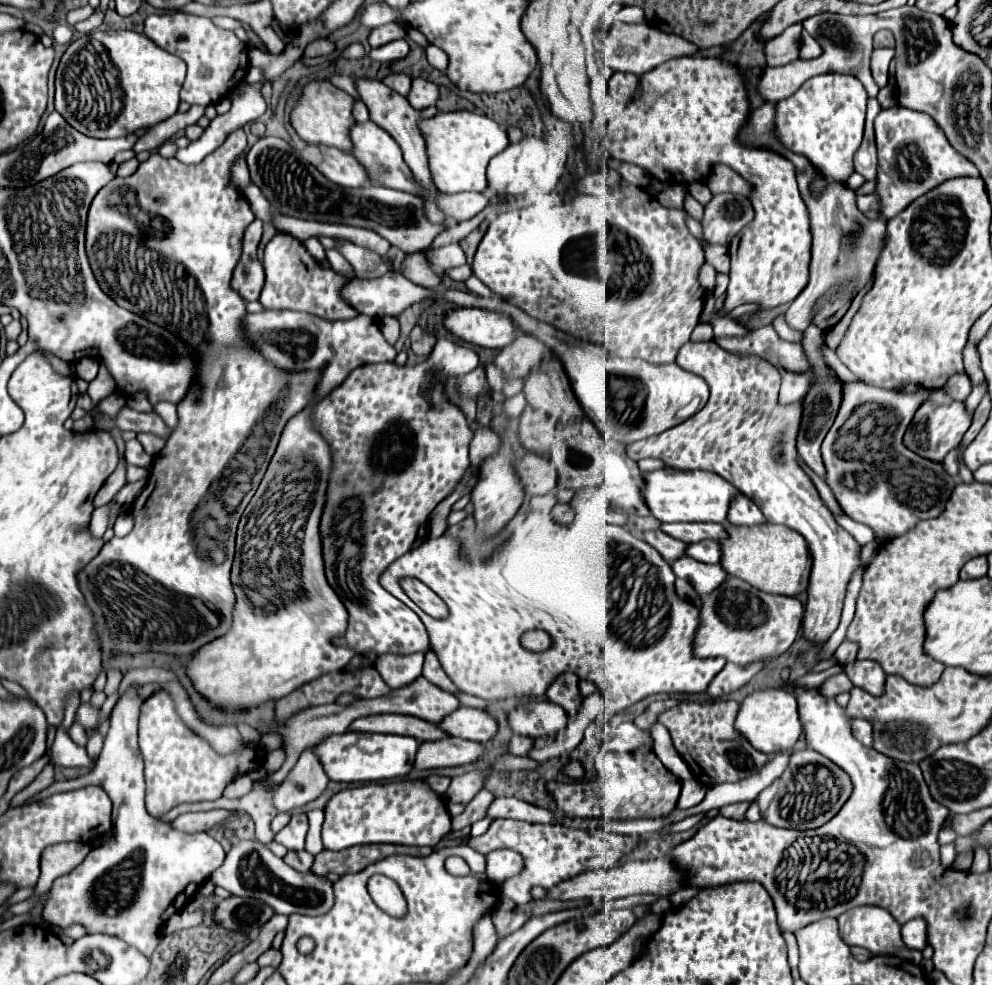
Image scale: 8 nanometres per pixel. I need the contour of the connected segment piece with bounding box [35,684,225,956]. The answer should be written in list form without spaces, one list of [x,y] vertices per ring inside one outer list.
[[[135,684],[127,686],[127,690],[123,692],[123,696],[119,698],[119,702],[115,704],[115,708],[111,712],[111,728],[105,736],[105,746],[97,758],[97,766],[87,776],[53,784],[51,788],[47,788],[39,796],[35,796],[35,800],[47,798],[51,792],[77,790],[77,788],[83,788],[85,784],[95,784],[95,786],[101,786],[113,802],[113,816],[111,816],[113,840],[111,840],[111,844],[105,844],[105,846],[89,852],[87,858],[77,868],[73,868],[69,874],[59,876],[53,882],[45,908],[43,908],[43,918],[51,926],[69,928],[71,924],[81,924],[87,928],[87,934],[101,932],[101,934],[121,938],[129,946],[135,946],[145,956],[151,956],[155,952],[155,948],[159,946],[161,926],[167,922],[169,916],[183,910],[187,900],[197,892],[197,886],[201,882],[205,882],[223,864],[225,850],[221,848],[221,844],[215,838],[211,838],[205,832],[199,832],[199,834],[175,832],[171,828],[171,824],[157,820],[147,812],[145,802],[143,802],[143,794],[145,794],[143,758],[137,748],[137,722],[139,722],[141,704],[143,704],[143,698],[139,696],[139,690],[135,688]]]

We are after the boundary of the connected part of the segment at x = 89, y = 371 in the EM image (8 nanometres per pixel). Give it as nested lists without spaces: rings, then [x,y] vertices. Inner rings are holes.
[[[83,358],[83,360],[75,362],[75,374],[77,374],[77,378],[83,378],[83,380],[91,382],[97,376],[97,360]]]

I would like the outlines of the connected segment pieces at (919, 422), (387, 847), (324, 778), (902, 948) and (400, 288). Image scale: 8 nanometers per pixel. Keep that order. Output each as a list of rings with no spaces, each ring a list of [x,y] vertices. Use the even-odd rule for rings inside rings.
[[[933,390],[931,400],[921,404],[911,426],[907,428],[905,446],[911,448],[913,452],[917,452],[919,456],[927,456],[931,460],[941,462],[945,458],[945,454],[961,442],[961,438],[969,430],[969,426],[971,426],[971,414],[967,412],[965,404],[949,398],[943,390]]]
[[[369,844],[363,848],[349,848],[347,852],[331,852],[323,850],[321,854],[315,856],[313,872],[323,876],[329,872],[335,872],[339,876],[351,874],[351,872],[361,872],[369,864],[375,864],[377,860],[383,860],[391,854],[413,854],[419,856],[419,852],[431,854],[433,848],[419,848],[419,846],[397,846],[397,844]]]
[[[315,746],[301,752],[297,764],[285,776],[285,780],[273,790],[273,806],[279,812],[301,808],[319,798],[329,784],[329,776],[323,770]]]
[[[857,906],[853,910],[847,910],[839,916],[839,934],[849,946],[861,946],[867,948],[871,954],[891,954],[897,958],[905,958],[911,962],[911,956],[915,956],[915,950],[907,948],[901,940],[901,924],[891,916],[889,910],[881,906]]]
[[[387,272],[381,278],[375,280],[363,280],[363,278],[353,278],[349,284],[345,284],[343,288],[343,298],[359,312],[359,314],[369,314],[371,318],[383,318],[383,316],[397,316],[401,314],[407,306],[423,300],[425,296],[431,296],[437,300],[437,294],[433,290],[421,288],[417,284],[413,284],[411,280],[407,280],[403,274],[399,272]]]

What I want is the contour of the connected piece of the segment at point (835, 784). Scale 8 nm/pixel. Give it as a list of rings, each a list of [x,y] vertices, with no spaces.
[[[805,748],[801,752],[791,754],[783,776],[779,776],[779,780],[775,780],[757,796],[757,804],[761,808],[761,818],[773,826],[811,830],[831,820],[831,816],[835,816],[835,812],[839,812],[839,808],[845,804],[849,794],[849,776],[825,756],[817,754],[811,748]]]

